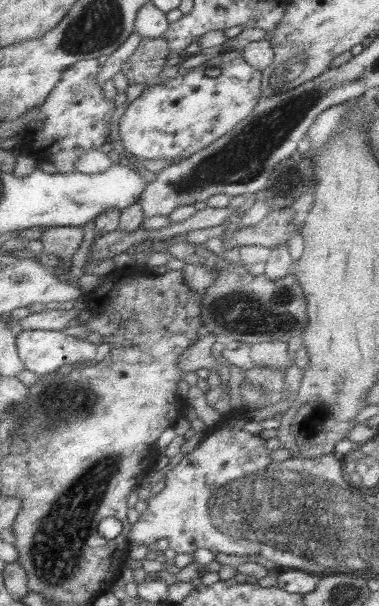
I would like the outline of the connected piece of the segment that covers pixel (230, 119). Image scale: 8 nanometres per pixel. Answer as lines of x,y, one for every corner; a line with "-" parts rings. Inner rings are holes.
230,50
206,61
206,64
192,69
186,75
180,73
163,84
144,88
140,96
129,104
120,119
120,139
123,148
142,160
166,159
172,163
178,163
202,151
220,137
227,135
236,124
240,124
250,115
261,98
261,75
262,72
244,60
242,52
-
209,65
220,68
220,75
216,78
206,76
204,71

